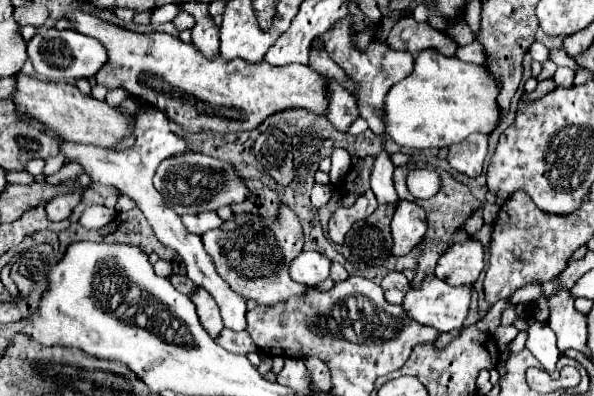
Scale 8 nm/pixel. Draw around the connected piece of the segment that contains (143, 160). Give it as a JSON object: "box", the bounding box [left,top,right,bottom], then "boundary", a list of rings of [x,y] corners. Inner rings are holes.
{"box":[59,108,247,330],"boundary":[[[141,108],[137,113],[137,122],[135,128],[139,129],[137,140],[131,148],[125,150],[117,150],[117,148],[101,148],[101,146],[89,146],[89,144],[79,144],[79,142],[59,142],[59,150],[65,156],[67,162],[77,162],[85,174],[91,178],[91,182],[95,184],[103,184],[109,186],[113,190],[117,190],[119,194],[129,196],[137,208],[147,216],[149,224],[153,226],[155,236],[159,238],[161,244],[177,250],[177,254],[181,256],[181,260],[187,266],[187,278],[193,280],[195,284],[203,286],[207,292],[211,292],[211,296],[215,298],[215,302],[221,308],[221,316],[225,322],[225,328],[231,330],[245,330],[247,326],[247,318],[245,318],[245,298],[235,294],[229,284],[217,274],[213,260],[209,258],[209,254],[205,252],[205,248],[201,246],[201,238],[195,234],[189,234],[181,222],[181,218],[173,212],[173,208],[167,208],[161,194],[155,190],[151,178],[159,166],[159,162],[163,158],[169,158],[173,154],[179,152],[187,152],[191,150],[191,144],[187,142],[185,136],[177,136],[169,130],[169,118],[165,118],[165,114],[161,110],[155,108]]]}

